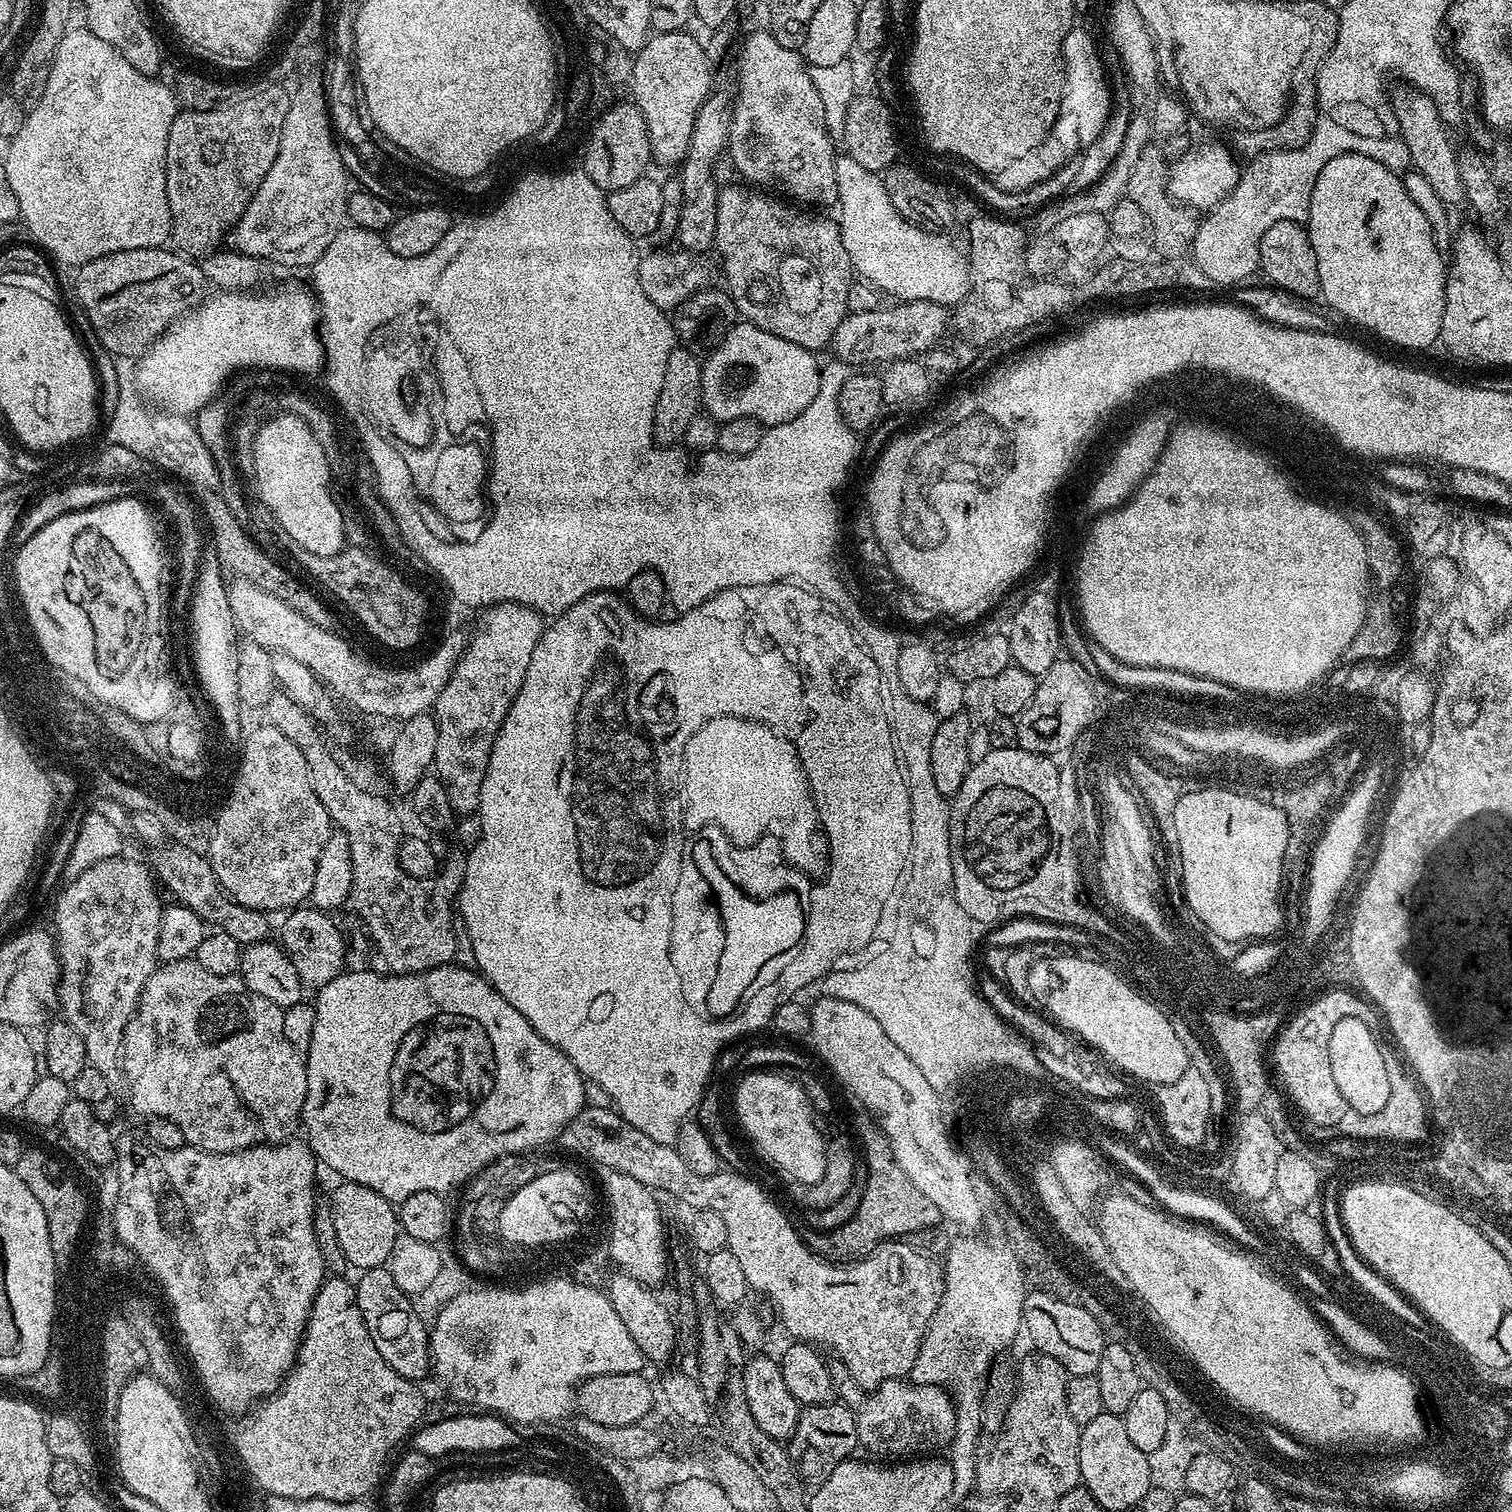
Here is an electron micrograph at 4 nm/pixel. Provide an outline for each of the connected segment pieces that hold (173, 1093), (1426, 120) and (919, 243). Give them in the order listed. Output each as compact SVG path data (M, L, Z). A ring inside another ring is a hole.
M195 958L161 963L154 974L148 976L146 986L136 1004L136 1013L124 1031L122 1049L122 1076L128 1079L127 1099L131 1105L141 1108L147 1116L170 1118L182 1129L185 1145L201 1148L204 1152L240 1152L243 1148L253 1148L255 1144L283 1144L297 1131L300 1124L302 1106L306 1102L306 1060L290 1042L286 1042L286 1033L282 1031L284 1009L274 1002L254 994L240 979L239 975L219 976L202 970Z
M1423 94L1412 96L1406 104L1399 105L1397 109L1400 133L1406 142L1409 161L1415 171L1430 181L1430 186L1442 198L1444 204L1449 206L1462 204L1465 201L1465 193L1459 174L1458 154L1448 138L1447 125L1438 114L1436 104L1428 96Z
M847 154L836 157L834 175L838 181L838 198L836 204L840 208L838 223L842 234L842 242L846 246L846 254L852 263L853 273L864 280L869 280L876 288L897 296L897 301L925 300L945 306L955 306L968 295L970 287L970 267L965 253L960 252L947 240L947 235L936 230L929 230L919 224L913 224L890 202L890 194L886 194L886 186L873 180L874 175L866 166L854 162Z

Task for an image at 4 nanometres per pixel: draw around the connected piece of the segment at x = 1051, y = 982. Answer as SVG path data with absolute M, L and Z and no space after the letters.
M1044 956L1033 964L1031 961L1026 968L1026 992L1041 1004L1039 1007L1061 1029L1072 1034L1077 1032L1081 1036L1079 1039L1101 1057L1122 1062L1124 1068L1136 1070L1140 1078L1153 1076L1168 1083L1173 1076L1180 1076L1180 1068L1186 1067L1186 1054L1180 1053L1180 1043L1177 1036L1172 1036L1172 1029L1156 1017L1156 1012L1149 1010L1148 1004L1132 996L1132 991L1124 988L1122 981L1116 980L1116 975L1103 972L1096 958L1083 960L1080 956Z

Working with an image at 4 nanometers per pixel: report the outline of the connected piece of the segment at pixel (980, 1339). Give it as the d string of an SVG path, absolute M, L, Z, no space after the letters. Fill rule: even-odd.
M971 1242L954 1245L948 1249L942 1271L944 1297L940 1299L934 1318L928 1323L928 1332L920 1344L918 1356L914 1358L914 1366L910 1366L907 1379L914 1384L939 1384L950 1389L950 1395L956 1406L956 1433L946 1459L954 1472L954 1486L950 1500L953 1505L956 1503L960 1506L972 1495L976 1485L976 1458L982 1448L982 1443L980 1444L982 1401L985 1397L986 1381L996 1358L992 1356L998 1355L1016 1335L1021 1335L1024 1299L1020 1297L1020 1275L1016 1263L1013 1263L1013 1259L1009 1259L1009 1255L1002 1254L994 1247Z

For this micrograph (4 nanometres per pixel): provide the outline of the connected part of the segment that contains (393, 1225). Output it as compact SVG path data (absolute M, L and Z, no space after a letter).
M340 1182L337 1185L332 1192L330 1207L338 1243L342 1246L347 1263L356 1270L387 1265L390 1250L394 1250L394 1238L398 1234L398 1212L393 1201L382 1198L382 1194L361 1184Z

